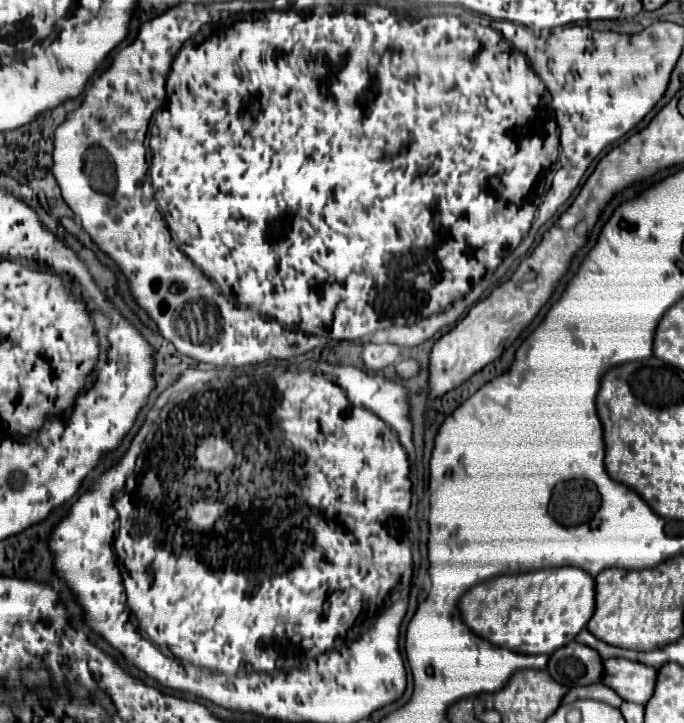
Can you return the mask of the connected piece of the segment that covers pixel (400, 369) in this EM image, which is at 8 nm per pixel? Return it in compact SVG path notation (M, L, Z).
M404 359L396 365L396 375L402 379L410 379L418 373L418 363L414 359Z

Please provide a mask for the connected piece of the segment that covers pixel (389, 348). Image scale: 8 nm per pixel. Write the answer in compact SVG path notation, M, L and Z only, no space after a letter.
M366 345L362 359L364 359L366 369L378 371L378 369L384 369L384 367L400 361L400 347L396 347L396 345Z

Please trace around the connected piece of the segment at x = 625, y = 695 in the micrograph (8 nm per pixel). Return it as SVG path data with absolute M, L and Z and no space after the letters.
M608 659L604 661L604 673L600 683L616 691L624 701L646 705L652 697L656 679L656 669L628 661L628 659Z

